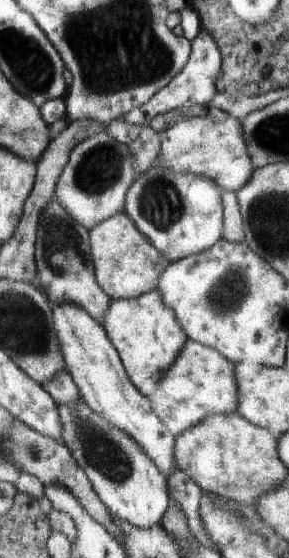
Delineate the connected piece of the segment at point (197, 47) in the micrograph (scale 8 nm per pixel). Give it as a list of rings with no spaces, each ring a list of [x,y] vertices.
[[[201,29],[199,35],[191,41],[191,54],[185,68],[175,75],[167,86],[157,91],[147,103],[125,114],[122,118],[123,121],[129,125],[148,126],[149,120],[177,109],[187,109],[194,105],[209,107],[211,99],[218,93],[217,75],[219,75],[221,65],[223,65],[223,59],[221,59],[221,53],[219,53],[213,37],[205,29]]]

